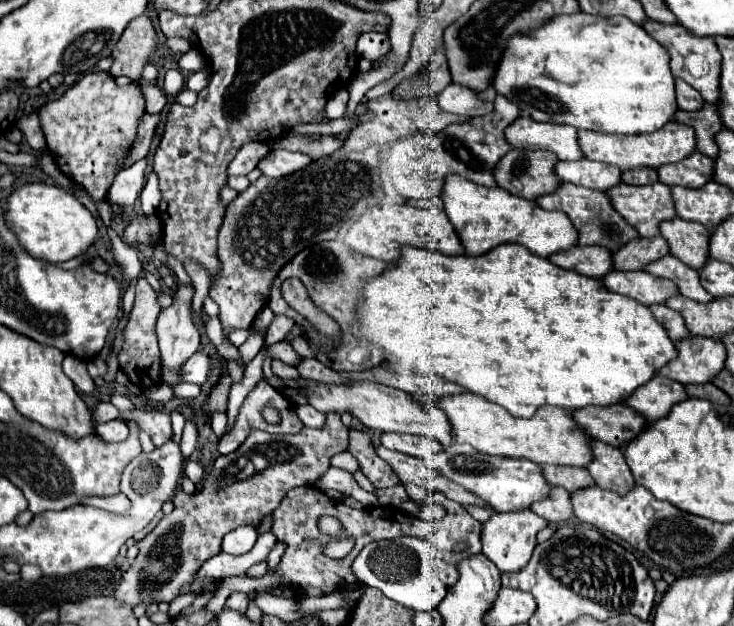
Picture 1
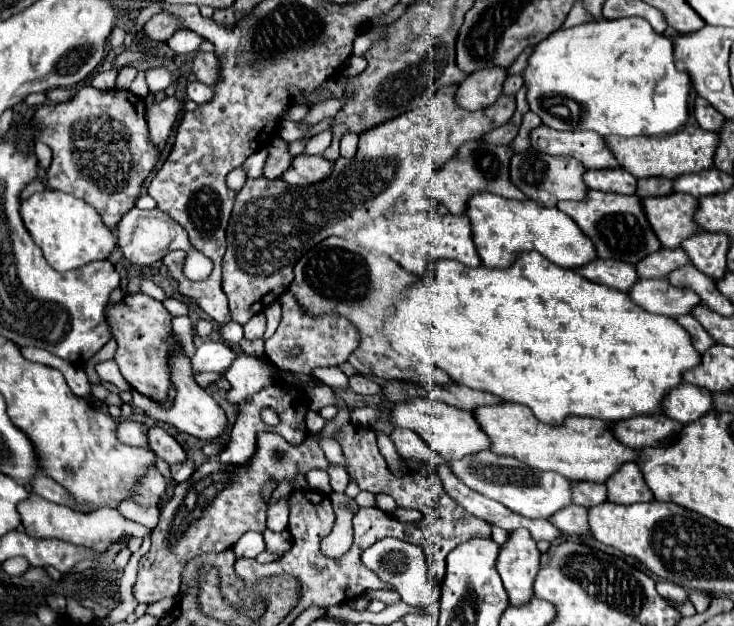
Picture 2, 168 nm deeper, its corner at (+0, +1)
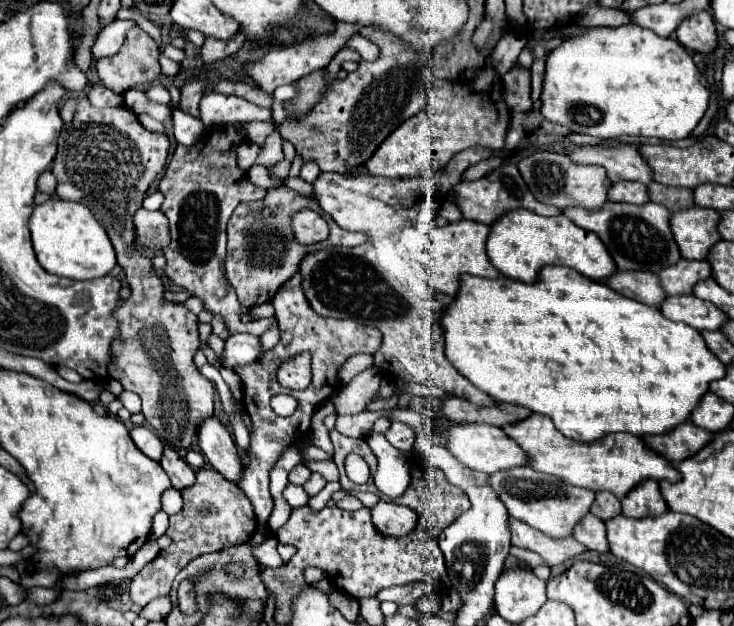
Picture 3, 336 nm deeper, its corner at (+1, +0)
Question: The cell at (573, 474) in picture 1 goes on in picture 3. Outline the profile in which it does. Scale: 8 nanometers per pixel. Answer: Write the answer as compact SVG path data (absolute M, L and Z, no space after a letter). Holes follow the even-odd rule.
M600 491L600 493L596 493L596 499L594 499L592 507L590 507L590 513L598 515L598 517L604 519L604 521L606 521L606 519L612 519L614 515L622 513L620 501L618 501L614 495L610 495L608 491Z

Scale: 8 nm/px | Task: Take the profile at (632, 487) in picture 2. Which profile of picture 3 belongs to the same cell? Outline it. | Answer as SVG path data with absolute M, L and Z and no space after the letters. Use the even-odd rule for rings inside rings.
M654 479L638 483L638 487L634 487L634 491L630 491L630 495L626 495L626 499L622 499L620 503L622 503L622 513L626 517L636 517L636 519L668 511L666 501L662 499L658 483Z

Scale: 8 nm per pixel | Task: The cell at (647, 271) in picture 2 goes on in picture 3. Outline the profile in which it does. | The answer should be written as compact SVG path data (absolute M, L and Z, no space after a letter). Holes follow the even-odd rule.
M680 259L678 263L664 267L658 271L658 279L662 289L668 295L682 295L692 293L692 287L700 279L710 277L710 265L706 261L692 261L692 259Z

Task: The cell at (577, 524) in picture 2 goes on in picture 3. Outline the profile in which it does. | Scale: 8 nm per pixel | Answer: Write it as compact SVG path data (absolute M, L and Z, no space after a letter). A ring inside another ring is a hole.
M592 513L582 517L582 523L578 523L578 527L574 527L574 535L576 541L580 541L584 547L598 551L598 553L606 553L608 551L608 543L606 543L606 527L604 521L594 517Z

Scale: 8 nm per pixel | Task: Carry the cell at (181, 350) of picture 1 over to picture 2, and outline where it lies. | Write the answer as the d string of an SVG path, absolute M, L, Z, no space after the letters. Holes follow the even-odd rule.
M173 336L171 338L175 344L177 344L177 352L173 352L173 358L171 358L171 382L177 386L177 396L175 396L175 402L169 410L163 410L158 403L151 401L146 396L143 396L136 390L132 391L132 400L135 406L144 410L144 412L151 418L166 422L175 426L177 430L189 434L189 436L195 436L195 438L201 438L205 442L213 442L213 440L221 440L223 438L223 432L227 428L227 416L225 416L225 410L195 382L193 378L193 370L191 370L191 362L189 358L185 356L185 352L181 350L181 344L179 340Z

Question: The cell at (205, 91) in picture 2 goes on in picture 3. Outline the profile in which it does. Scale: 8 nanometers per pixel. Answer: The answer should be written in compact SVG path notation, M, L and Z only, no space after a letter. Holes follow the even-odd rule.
M204 93L200 99L200 119L208 131L224 123L250 123L250 121L274 121L272 109L256 107L246 99L222 93Z

